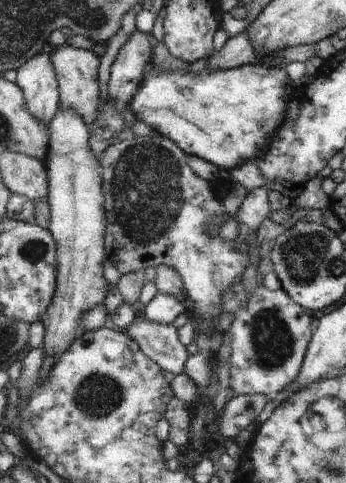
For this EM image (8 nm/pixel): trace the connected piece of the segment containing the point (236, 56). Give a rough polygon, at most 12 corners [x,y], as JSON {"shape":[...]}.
{"shape":[[247,33],[229,38],[205,70],[259,61]]}

